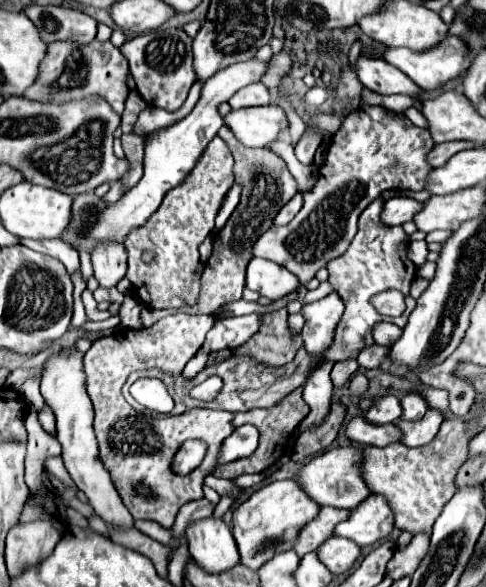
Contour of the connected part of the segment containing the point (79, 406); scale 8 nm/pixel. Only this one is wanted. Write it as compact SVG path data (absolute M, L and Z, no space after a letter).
M61 351L49 355L49 359L43 363L43 379L41 379L41 395L45 403L53 409L57 419L57 439L63 447L63 463L75 481L75 485L87 495L93 511L113 527L129 529L133 527L135 519L129 515L127 507L119 499L103 463L99 461L97 451L97 439L93 433L93 405L85 391L85 373L83 373L83 353L73 351L67 357L61 355Z

